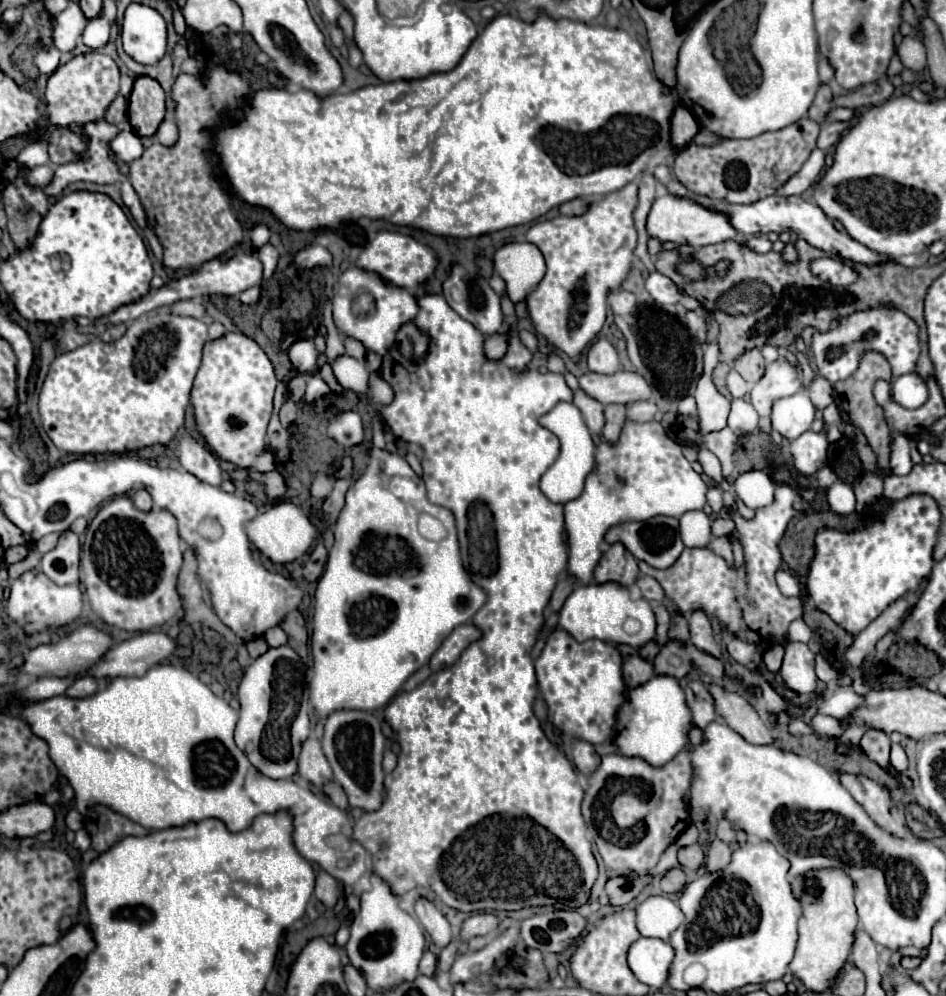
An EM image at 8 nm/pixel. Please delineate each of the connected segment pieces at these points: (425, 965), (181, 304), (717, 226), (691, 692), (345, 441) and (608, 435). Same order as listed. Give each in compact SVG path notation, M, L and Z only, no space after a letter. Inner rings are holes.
M426 951L426 957L420 963L420 973L422 975L428 975L428 977L432 977L436 973L436 957L430 951Z
M176 301L172 305L172 313L180 313L180 315L188 315L194 319L202 319L206 315L206 307L202 301Z
M664 195L652 203L652 209L648 213L646 221L646 231L648 237L658 239L660 243L676 243L676 245L692 245L692 247L704 247L710 243L720 243L726 239L732 239L736 231L732 225L728 225L728 219L720 213L712 213L704 209L702 205L696 205L694 201L682 199L682 197L672 197Z
M690 681L684 687L684 691L686 691L688 707L692 711L692 721L696 727L704 729L712 721L720 721L720 717L716 715L716 709L714 709L714 697L700 681Z
M342 411L324 425L326 425L326 433L342 447L364 443L364 427L356 411Z
M606 405L604 407L604 417L606 417L606 425L604 425L602 437L606 441L616 441L622 425L626 421L626 407L624 405Z

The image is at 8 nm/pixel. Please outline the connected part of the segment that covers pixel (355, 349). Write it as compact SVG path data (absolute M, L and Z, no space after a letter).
M344 337L344 349L346 349L346 353L348 353L350 357L354 357L354 359L358 359L358 361L362 361L364 355L366 355L364 345L362 345L360 341L352 339L352 337Z

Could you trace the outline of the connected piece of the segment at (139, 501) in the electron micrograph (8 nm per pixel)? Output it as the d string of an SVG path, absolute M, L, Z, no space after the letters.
M138 489L134 495L132 495L132 501L134 501L134 505L140 509L140 511L148 511L148 509L152 509L152 497L150 497L150 493L146 491L146 489Z

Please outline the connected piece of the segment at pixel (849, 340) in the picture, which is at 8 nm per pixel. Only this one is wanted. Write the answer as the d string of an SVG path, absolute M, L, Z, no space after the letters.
M880 305L880 307L866 309L866 311L854 311L838 319L838 323L832 325L828 331L814 331L808 357L816 363L824 379L828 379L830 383L836 383L840 379L850 377L858 369L860 357L866 351L876 351L876 353L886 355L886 359L892 365L894 377L912 373L918 361L918 355L920 355L916 323L892 305Z

